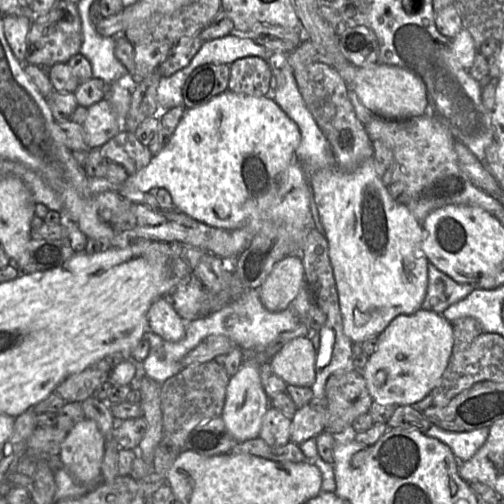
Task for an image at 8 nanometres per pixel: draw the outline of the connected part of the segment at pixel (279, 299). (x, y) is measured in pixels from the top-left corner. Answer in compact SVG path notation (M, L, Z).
M286 256L277 262L258 288L263 306L272 312L290 307L305 283L305 270L300 256Z

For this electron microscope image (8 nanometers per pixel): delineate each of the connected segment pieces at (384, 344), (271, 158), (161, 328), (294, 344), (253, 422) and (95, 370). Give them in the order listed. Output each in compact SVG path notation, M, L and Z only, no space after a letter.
M423 309L397 316L377 338L377 347L368 357L362 376L373 401L379 404L412 406L422 400L439 384L453 353L452 322L442 314Z
M227 89L206 104L187 109L167 145L146 167L129 175L120 188L105 177L92 176L88 176L87 187L91 194L114 190L133 201L153 188L164 188L170 193L176 210L209 226L232 230L242 227L257 212L260 202L276 187L280 175L296 160L300 143L298 125L271 95L255 97Z
M169 295L156 299L147 313L149 330L166 341L178 342L185 336L185 321L176 312Z
M306 337L285 344L269 361L274 373L287 385L310 387L316 377L316 351Z
M244 359L240 369L231 377L227 386L221 418L229 433L238 443L259 437L263 417L270 407L270 399L261 383L260 365L254 359Z
M106 357L85 370L66 378L56 387L54 392L68 403L82 403L92 397L100 385L109 381L111 370L112 367Z

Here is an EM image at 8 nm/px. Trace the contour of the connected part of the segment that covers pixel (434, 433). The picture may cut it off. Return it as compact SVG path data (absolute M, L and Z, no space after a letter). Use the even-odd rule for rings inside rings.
M432 425L425 432L426 436L436 438L446 444L459 463L472 458L485 443L488 434L489 427L464 432L452 432L435 425Z

